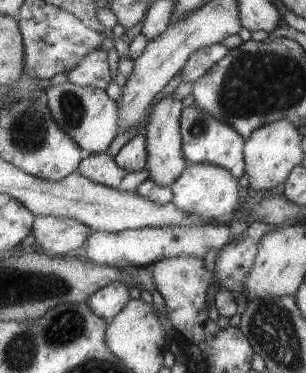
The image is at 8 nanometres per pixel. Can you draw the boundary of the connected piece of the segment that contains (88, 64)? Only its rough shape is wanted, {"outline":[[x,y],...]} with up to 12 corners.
{"outline":[[99,49],[67,74],[82,87],[105,89],[114,82],[109,54]]}

